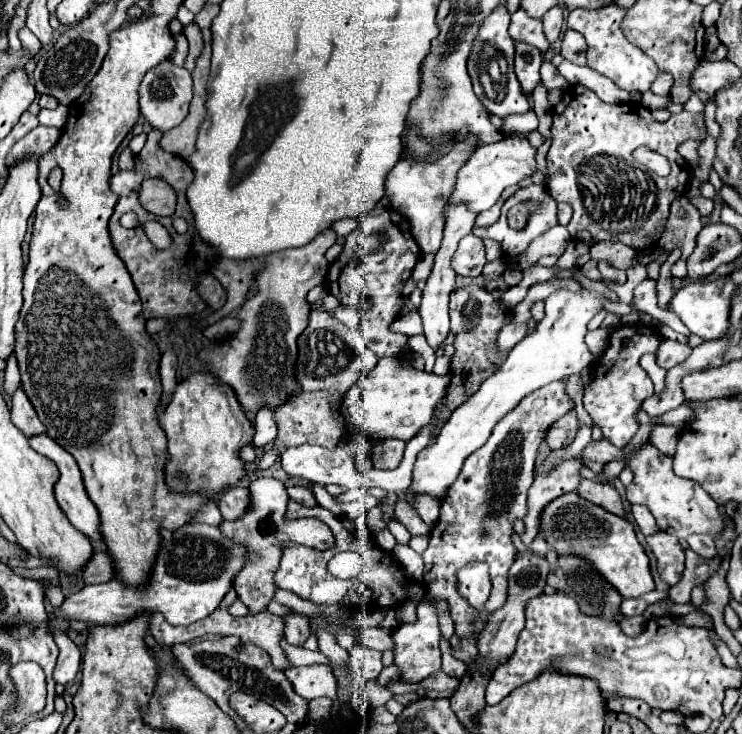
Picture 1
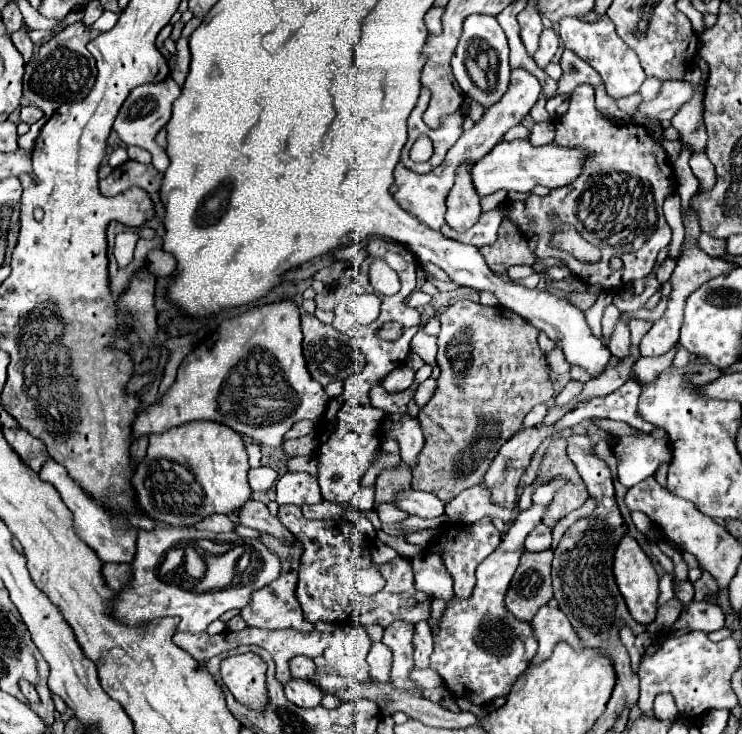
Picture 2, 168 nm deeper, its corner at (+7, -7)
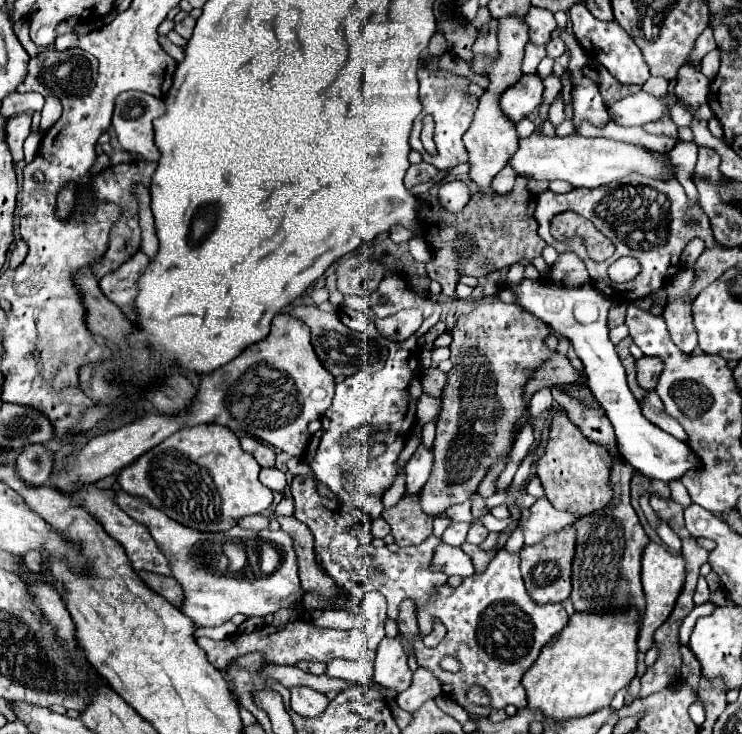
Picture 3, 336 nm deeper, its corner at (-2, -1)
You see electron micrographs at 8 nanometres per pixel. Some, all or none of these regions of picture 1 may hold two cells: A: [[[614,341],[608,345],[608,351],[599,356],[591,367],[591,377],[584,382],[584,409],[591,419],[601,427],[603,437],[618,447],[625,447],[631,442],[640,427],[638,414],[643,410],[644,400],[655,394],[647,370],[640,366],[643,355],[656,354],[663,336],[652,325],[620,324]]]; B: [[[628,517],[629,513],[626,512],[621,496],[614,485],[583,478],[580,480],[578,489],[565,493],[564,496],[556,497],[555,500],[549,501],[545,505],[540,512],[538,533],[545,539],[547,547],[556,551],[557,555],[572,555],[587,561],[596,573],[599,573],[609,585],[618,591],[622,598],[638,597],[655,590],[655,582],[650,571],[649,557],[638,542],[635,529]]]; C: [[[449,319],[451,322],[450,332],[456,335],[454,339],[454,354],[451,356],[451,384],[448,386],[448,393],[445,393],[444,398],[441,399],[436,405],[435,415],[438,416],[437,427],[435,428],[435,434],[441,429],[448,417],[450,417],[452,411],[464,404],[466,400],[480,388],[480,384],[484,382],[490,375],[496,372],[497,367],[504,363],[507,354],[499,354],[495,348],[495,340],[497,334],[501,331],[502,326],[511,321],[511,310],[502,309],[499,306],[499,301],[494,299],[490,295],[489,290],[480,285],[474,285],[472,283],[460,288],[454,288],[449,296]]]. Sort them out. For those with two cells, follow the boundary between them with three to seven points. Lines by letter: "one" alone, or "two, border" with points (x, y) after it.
A: one
B: two, border (574, 490), (593, 504), (602, 506), (614, 514), (627, 518)
C: one

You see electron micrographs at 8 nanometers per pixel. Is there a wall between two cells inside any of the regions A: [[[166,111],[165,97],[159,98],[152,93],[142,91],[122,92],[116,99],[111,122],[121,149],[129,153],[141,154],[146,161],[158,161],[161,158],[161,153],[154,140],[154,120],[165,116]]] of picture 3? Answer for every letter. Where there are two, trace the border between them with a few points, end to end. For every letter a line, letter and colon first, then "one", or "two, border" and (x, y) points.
A: one

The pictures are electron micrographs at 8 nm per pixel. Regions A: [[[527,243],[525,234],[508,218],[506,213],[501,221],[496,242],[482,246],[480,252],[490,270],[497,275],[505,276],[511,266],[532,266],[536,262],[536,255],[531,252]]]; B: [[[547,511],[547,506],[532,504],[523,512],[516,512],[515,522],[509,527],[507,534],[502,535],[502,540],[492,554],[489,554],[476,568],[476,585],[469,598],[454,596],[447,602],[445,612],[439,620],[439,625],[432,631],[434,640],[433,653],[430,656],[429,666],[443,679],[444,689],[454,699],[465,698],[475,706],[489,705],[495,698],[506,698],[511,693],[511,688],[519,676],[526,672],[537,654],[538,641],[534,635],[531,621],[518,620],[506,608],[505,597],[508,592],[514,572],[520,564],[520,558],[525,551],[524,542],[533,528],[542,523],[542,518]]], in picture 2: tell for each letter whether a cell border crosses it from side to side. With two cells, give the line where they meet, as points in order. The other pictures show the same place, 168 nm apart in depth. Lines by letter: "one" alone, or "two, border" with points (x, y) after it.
A: one
B: one

